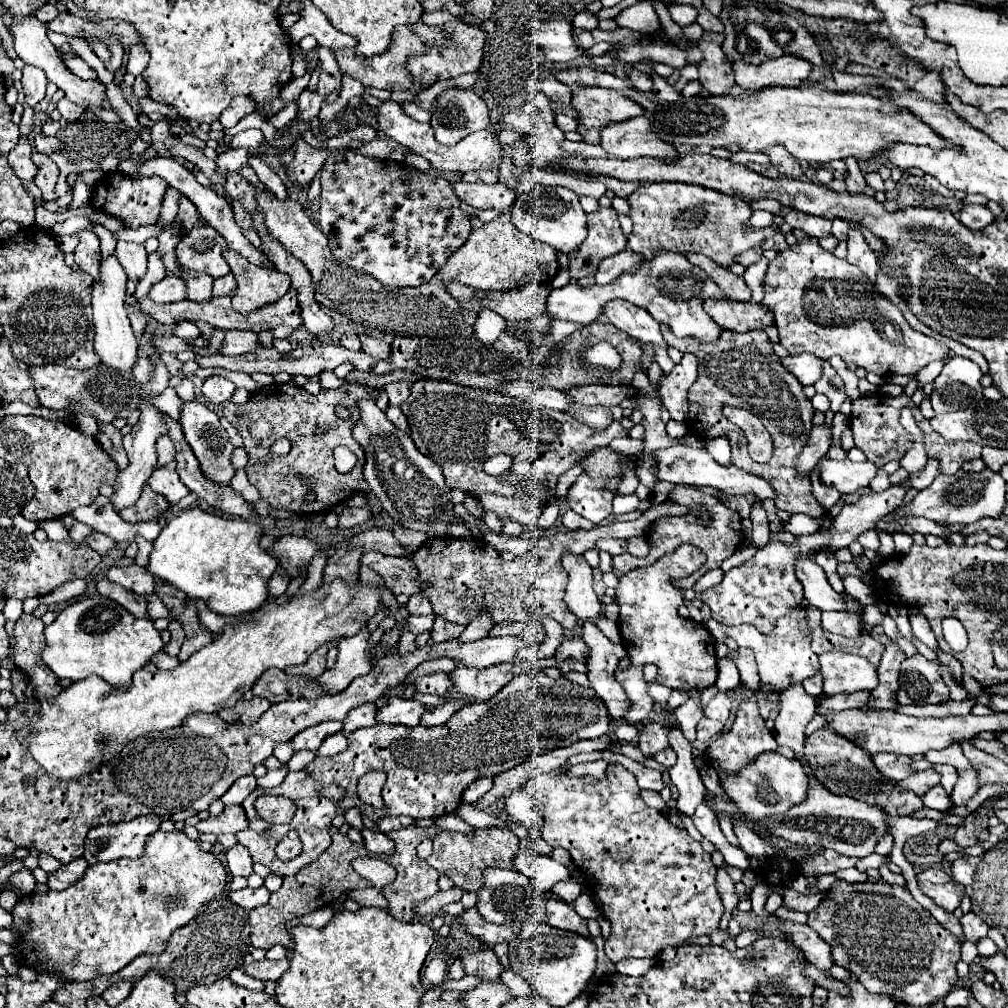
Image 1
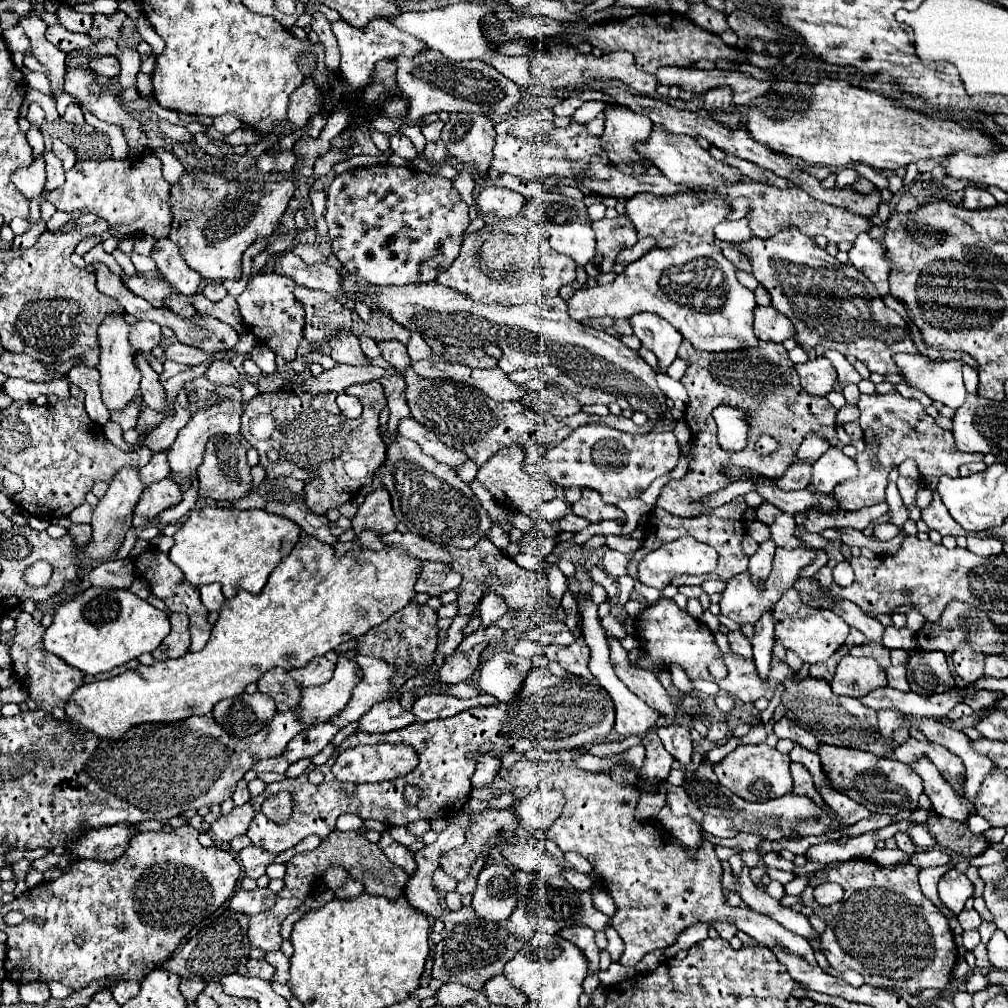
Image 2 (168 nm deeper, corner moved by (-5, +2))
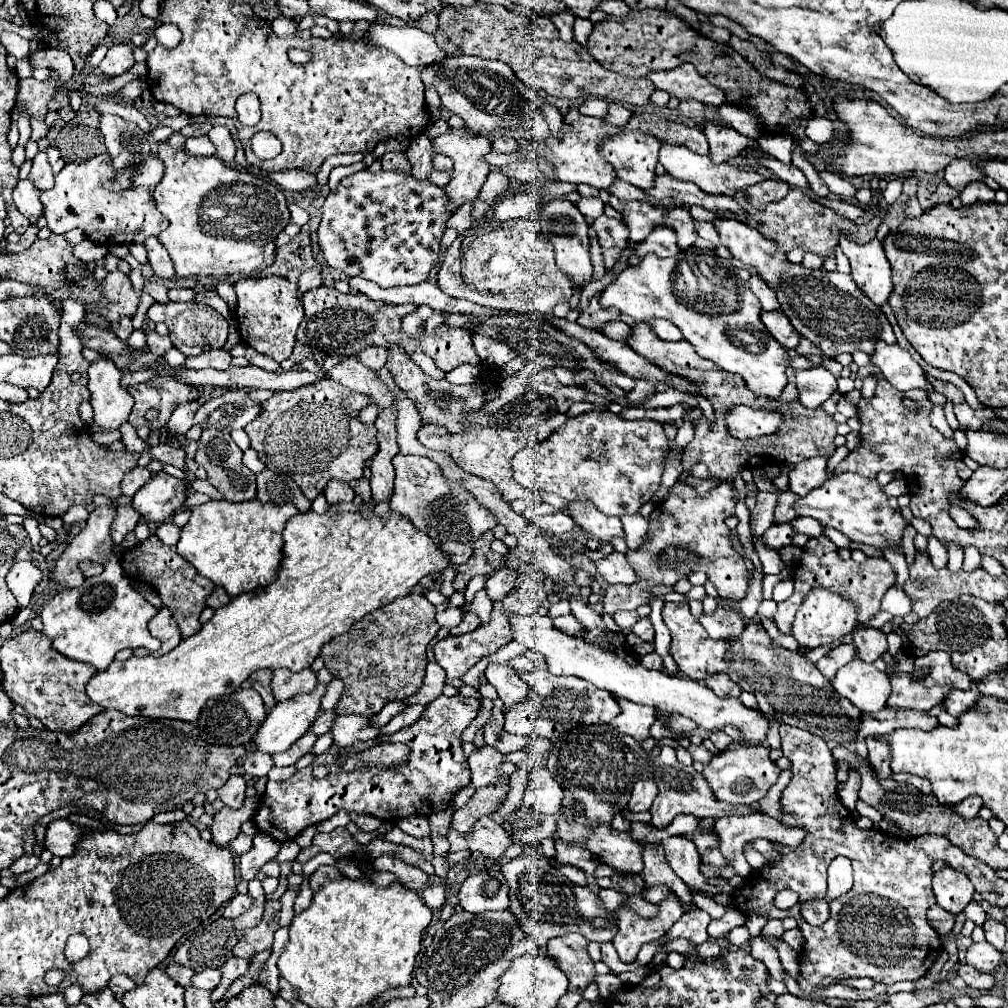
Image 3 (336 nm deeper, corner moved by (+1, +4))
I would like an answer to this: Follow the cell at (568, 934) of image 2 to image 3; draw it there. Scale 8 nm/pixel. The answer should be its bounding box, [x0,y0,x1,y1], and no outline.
[546,933,596,993]

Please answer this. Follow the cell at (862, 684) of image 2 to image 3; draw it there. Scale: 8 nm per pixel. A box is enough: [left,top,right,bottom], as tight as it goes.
[834,657,890,711]

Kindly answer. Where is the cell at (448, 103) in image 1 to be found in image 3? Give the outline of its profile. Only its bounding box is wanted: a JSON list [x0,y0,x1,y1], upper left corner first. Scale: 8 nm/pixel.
[432,129,492,211]

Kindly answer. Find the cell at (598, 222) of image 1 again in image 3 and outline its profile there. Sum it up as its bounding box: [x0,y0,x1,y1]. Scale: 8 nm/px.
[590,215,628,269]

